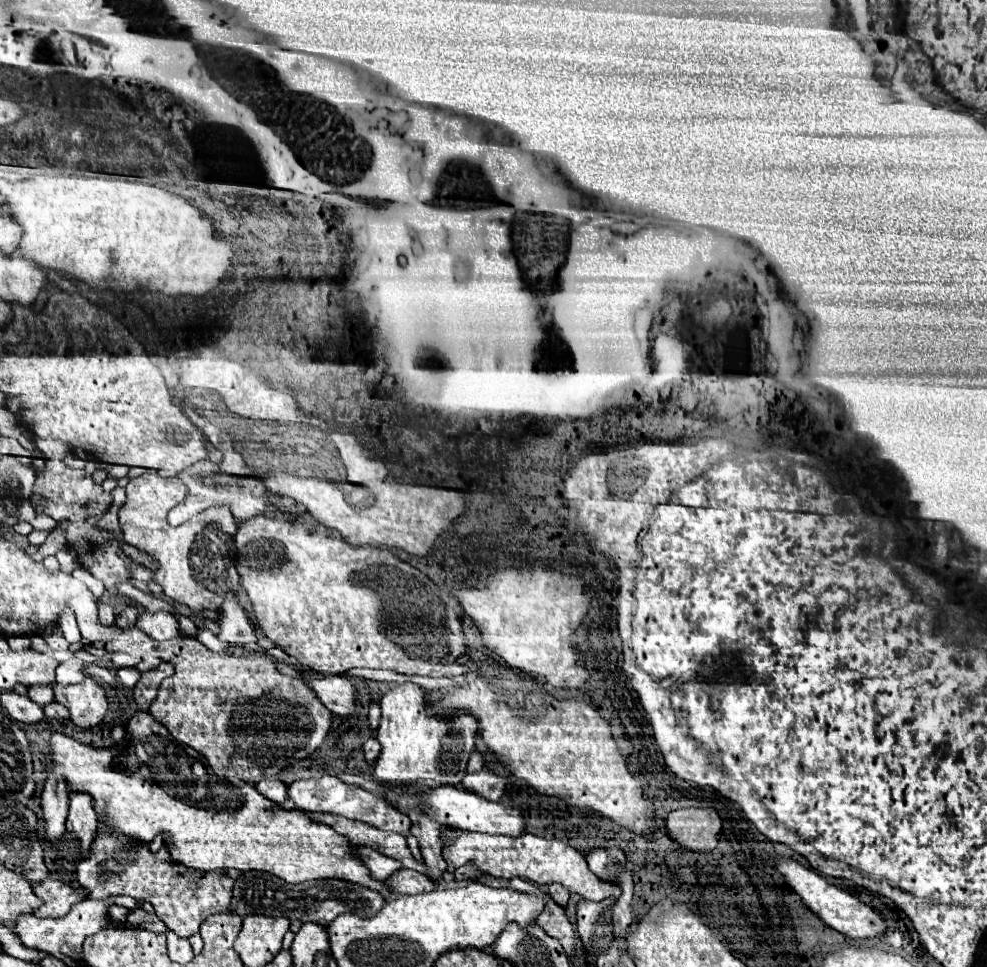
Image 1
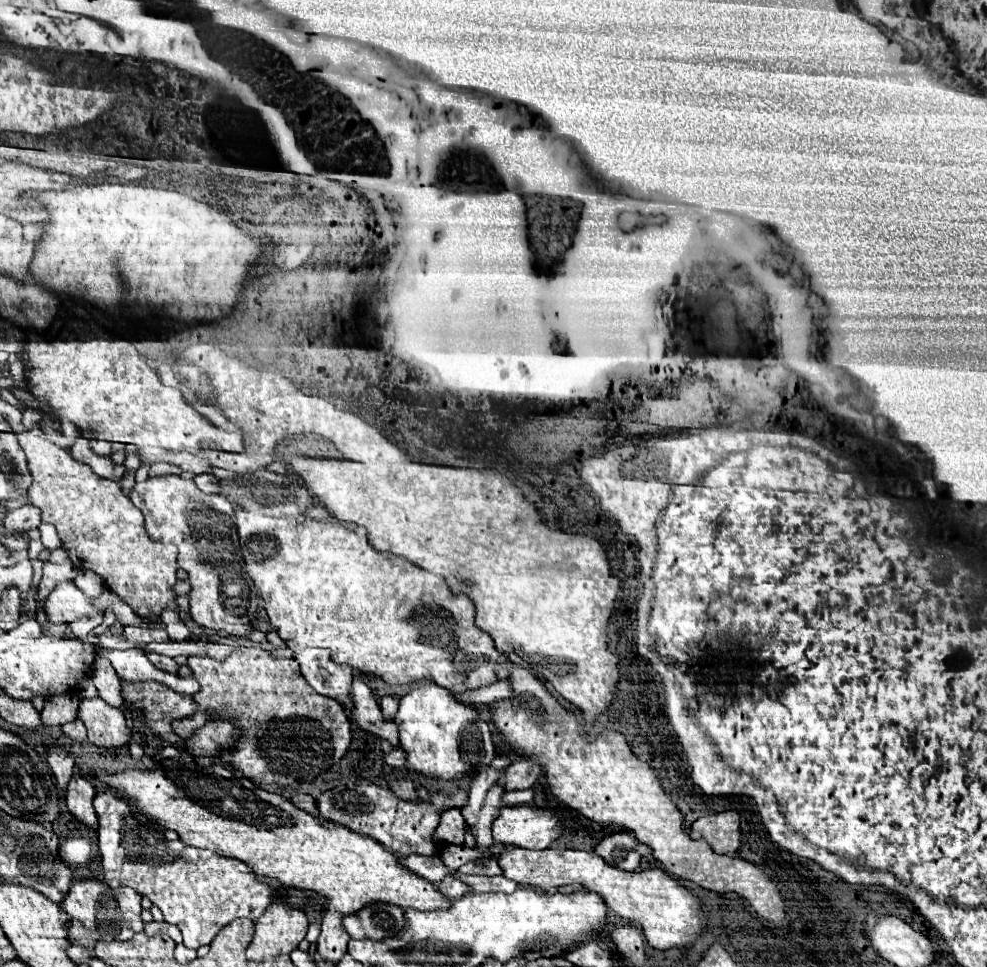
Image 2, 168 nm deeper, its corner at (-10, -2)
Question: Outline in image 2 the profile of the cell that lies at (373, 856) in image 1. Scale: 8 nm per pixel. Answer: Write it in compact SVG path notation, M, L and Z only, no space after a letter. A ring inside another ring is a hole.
M397 855L397 857L399 857L399 863L407 871L411 871L411 873L415 873L415 875L419 875L419 877L431 881L431 883L439 883L443 877L447 877L451 873L441 863L441 859L437 855L435 857L421 857L421 855L407 855L407 857L403 857L403 855Z

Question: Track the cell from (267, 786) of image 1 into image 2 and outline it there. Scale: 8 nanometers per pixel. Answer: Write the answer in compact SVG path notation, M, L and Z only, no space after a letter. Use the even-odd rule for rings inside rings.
M297 793L297 795L293 795L291 803L293 803L293 805L297 805L299 809L303 809L303 811L311 813L311 815L319 815L319 813L317 813L317 805L315 805L315 799L313 799L313 797L309 797L309 795Z

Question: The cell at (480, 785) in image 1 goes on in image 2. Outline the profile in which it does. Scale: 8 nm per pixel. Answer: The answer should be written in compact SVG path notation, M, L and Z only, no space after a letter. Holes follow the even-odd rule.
M521 759L511 763L499 777L499 785L505 791L519 791L519 789L529 789L541 775L539 763L531 759Z

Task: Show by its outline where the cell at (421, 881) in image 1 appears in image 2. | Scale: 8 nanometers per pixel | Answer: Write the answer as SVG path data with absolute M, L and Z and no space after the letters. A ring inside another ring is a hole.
M447 875L447 879L443 879L443 881L439 881L439 883L437 883L437 889L439 889L439 893L443 893L449 901L459 899L459 897L463 897L465 893L471 893L471 889L469 889L465 883L461 883L459 879L453 879L451 875Z

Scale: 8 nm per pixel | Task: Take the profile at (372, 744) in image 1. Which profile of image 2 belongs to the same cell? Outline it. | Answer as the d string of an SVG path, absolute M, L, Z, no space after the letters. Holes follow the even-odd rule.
M393 747L389 753L383 755L383 763L389 767L403 767L405 765L405 753L399 747Z

